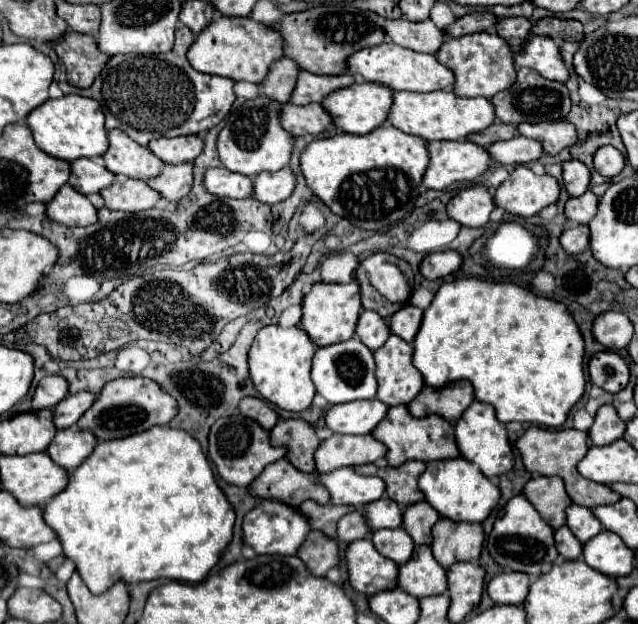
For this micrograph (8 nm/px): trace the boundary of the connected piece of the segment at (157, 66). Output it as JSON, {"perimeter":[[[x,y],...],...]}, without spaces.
{"perimeter":[[[179,26],[175,32],[175,46],[167,54],[111,56],[93,86],[79,94],[95,98],[101,104],[107,130],[119,128],[141,146],[147,146],[153,138],[161,136],[201,136],[227,116],[235,94],[233,80],[193,70],[185,56],[193,40],[195,36],[191,30]]]}

